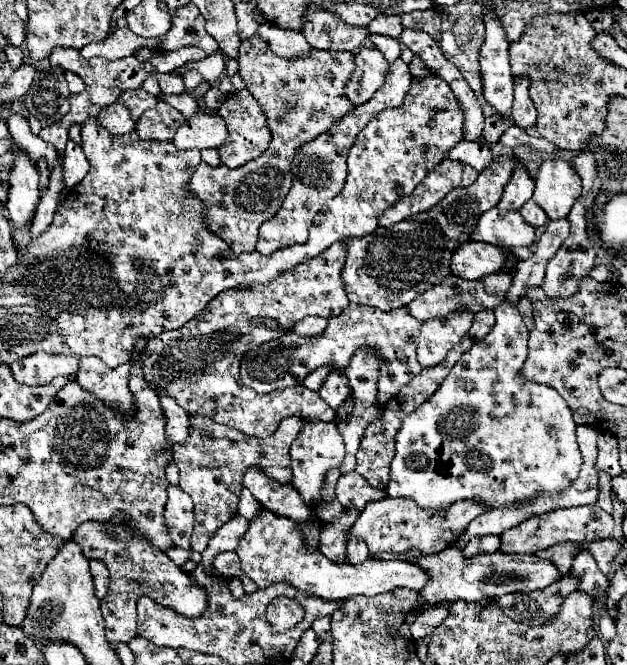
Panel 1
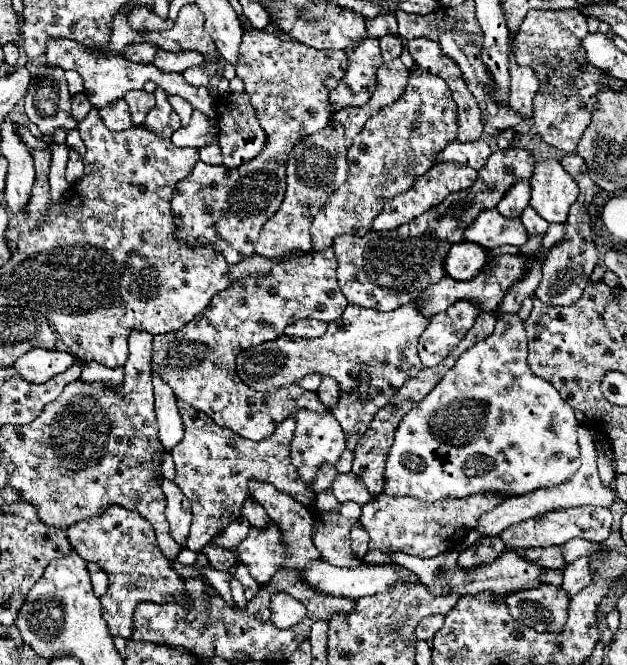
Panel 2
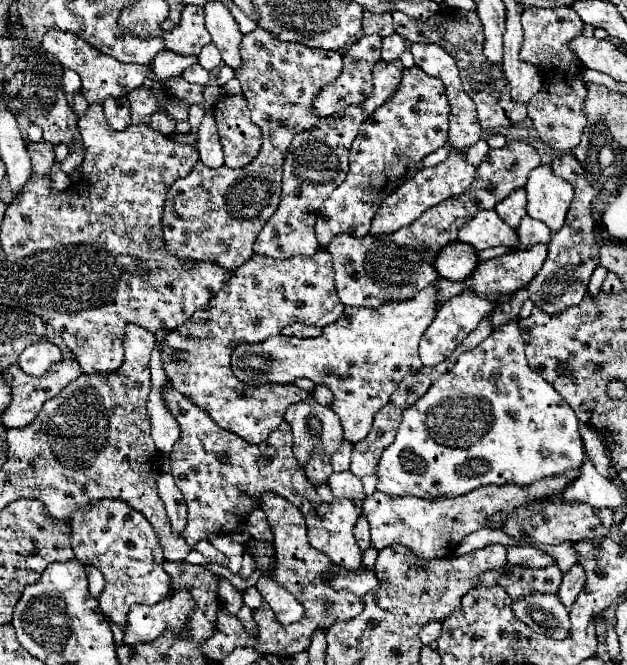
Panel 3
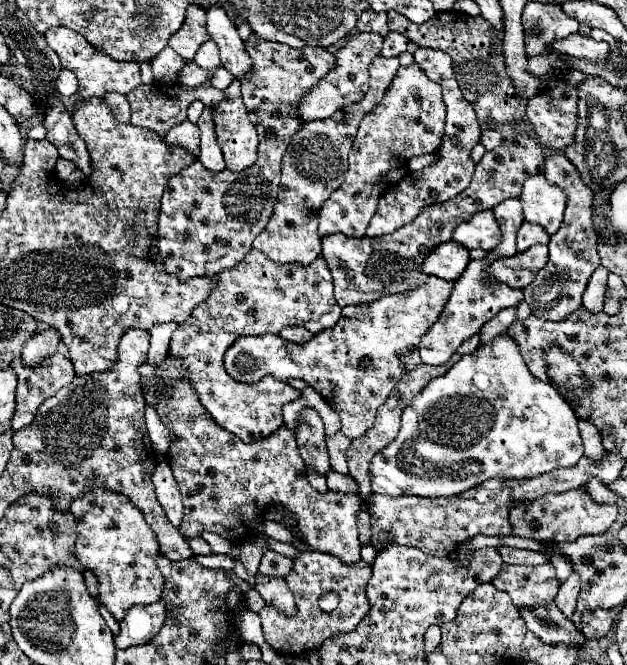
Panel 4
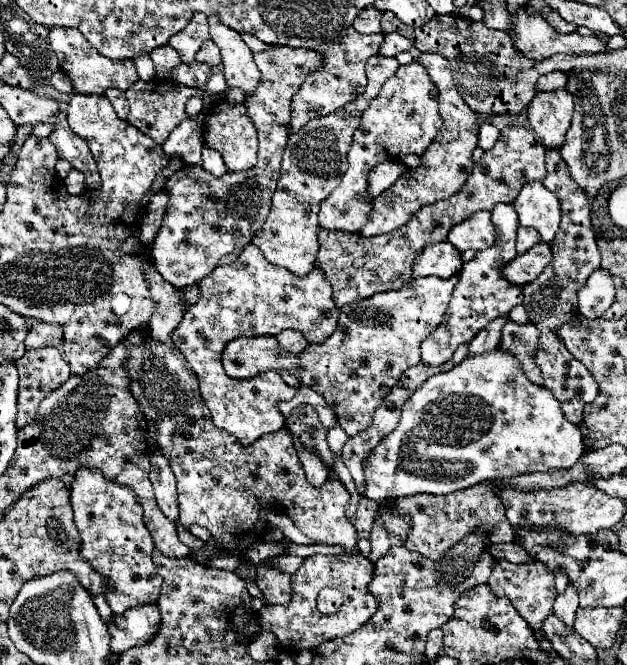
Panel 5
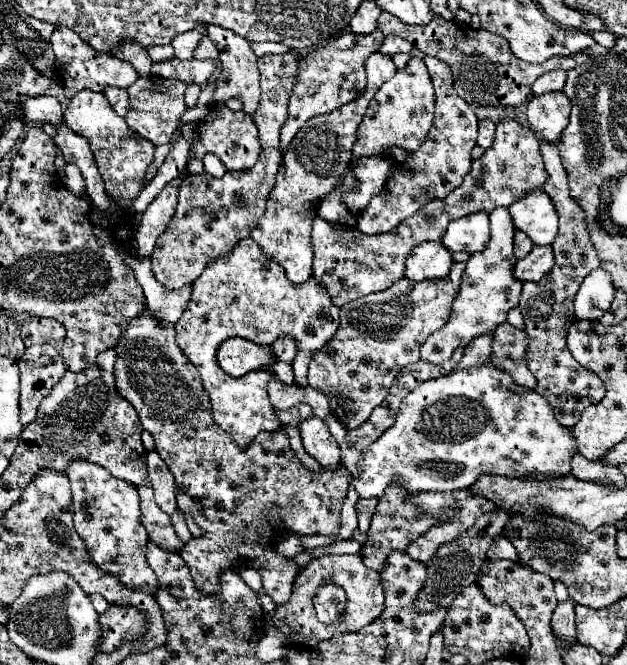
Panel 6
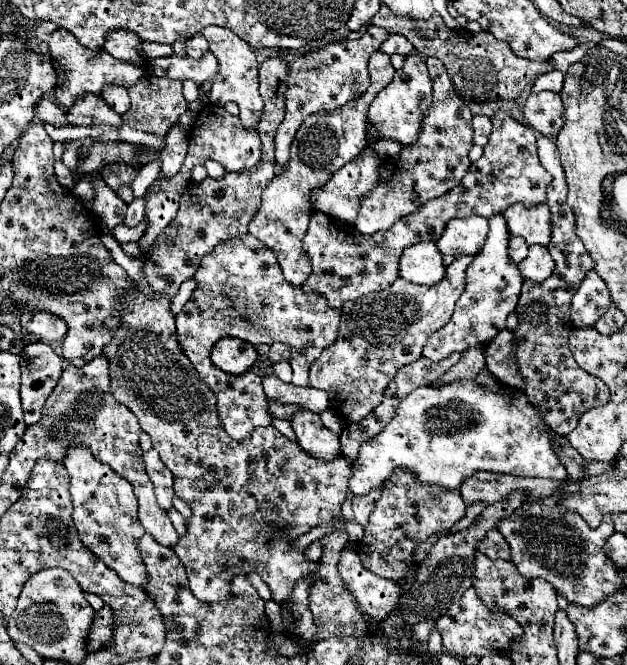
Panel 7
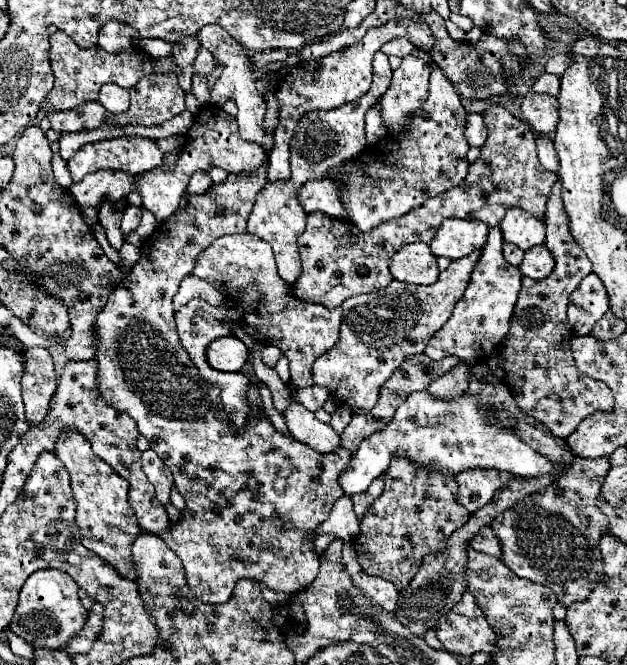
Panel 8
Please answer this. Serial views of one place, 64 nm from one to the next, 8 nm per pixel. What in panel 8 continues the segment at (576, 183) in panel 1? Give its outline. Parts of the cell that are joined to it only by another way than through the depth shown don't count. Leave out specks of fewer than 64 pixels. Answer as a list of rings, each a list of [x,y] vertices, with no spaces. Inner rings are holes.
[[[512,208],[506,212],[500,232],[504,242],[516,244],[524,252],[536,244],[544,244],[546,238],[546,226],[542,220],[536,220],[534,216],[528,216],[528,212],[520,208]]]

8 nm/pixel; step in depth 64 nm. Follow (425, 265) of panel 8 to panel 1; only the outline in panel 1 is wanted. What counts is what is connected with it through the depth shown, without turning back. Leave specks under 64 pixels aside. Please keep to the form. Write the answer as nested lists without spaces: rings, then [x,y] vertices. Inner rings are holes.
[[[464,242],[460,250],[452,254],[450,270],[454,276],[464,280],[478,280],[486,274],[494,274],[500,268],[504,270],[508,264],[518,262],[512,254],[504,254],[504,250],[484,244],[484,242]]]

